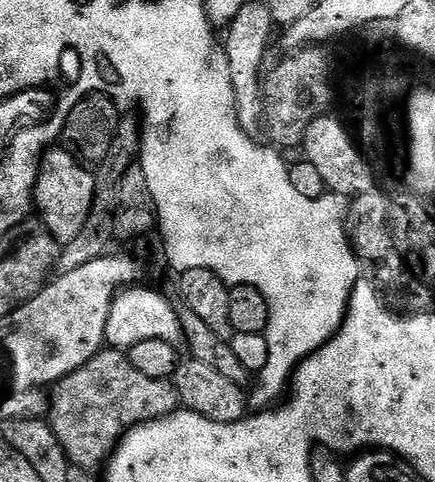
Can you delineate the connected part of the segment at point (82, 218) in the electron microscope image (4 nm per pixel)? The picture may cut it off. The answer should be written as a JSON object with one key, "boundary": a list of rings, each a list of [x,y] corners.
{"boundary":[[[50,147],[44,150],[37,166],[33,204],[36,216],[58,243],[75,239],[75,235],[83,231],[96,190],[96,176],[80,161],[75,160],[64,147]]]}

